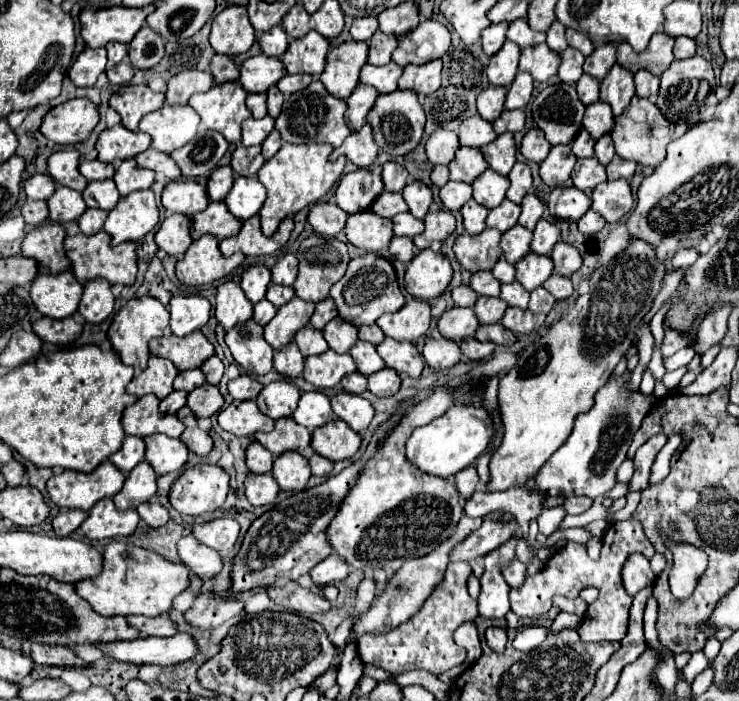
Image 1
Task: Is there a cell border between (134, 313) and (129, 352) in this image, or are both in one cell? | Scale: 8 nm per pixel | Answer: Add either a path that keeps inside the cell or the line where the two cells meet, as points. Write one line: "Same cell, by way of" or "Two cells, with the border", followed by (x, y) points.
Same cell, by way of (131, 333)

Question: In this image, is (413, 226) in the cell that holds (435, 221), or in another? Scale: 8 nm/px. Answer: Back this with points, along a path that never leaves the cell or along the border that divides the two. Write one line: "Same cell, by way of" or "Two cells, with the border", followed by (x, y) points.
Two cells, with the border (413, 237), (424, 232), (425, 226), (423, 223), (423, 219)

